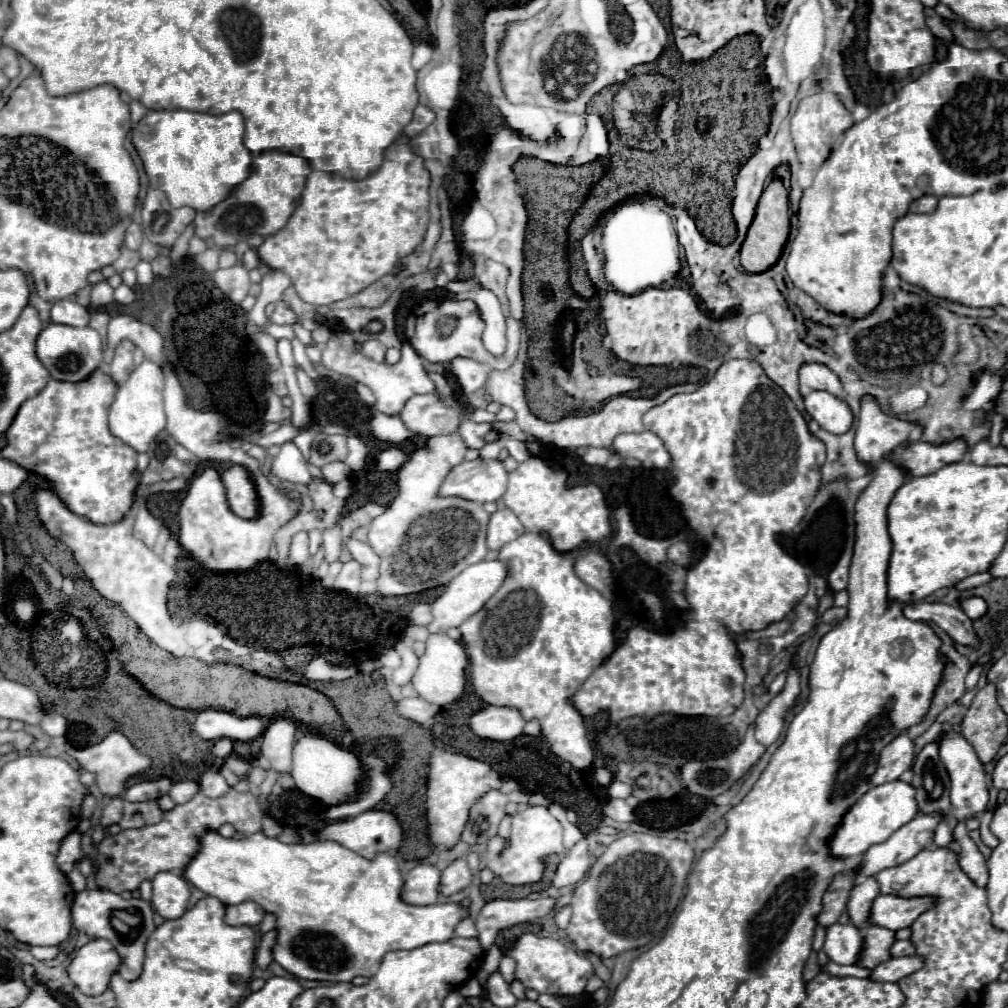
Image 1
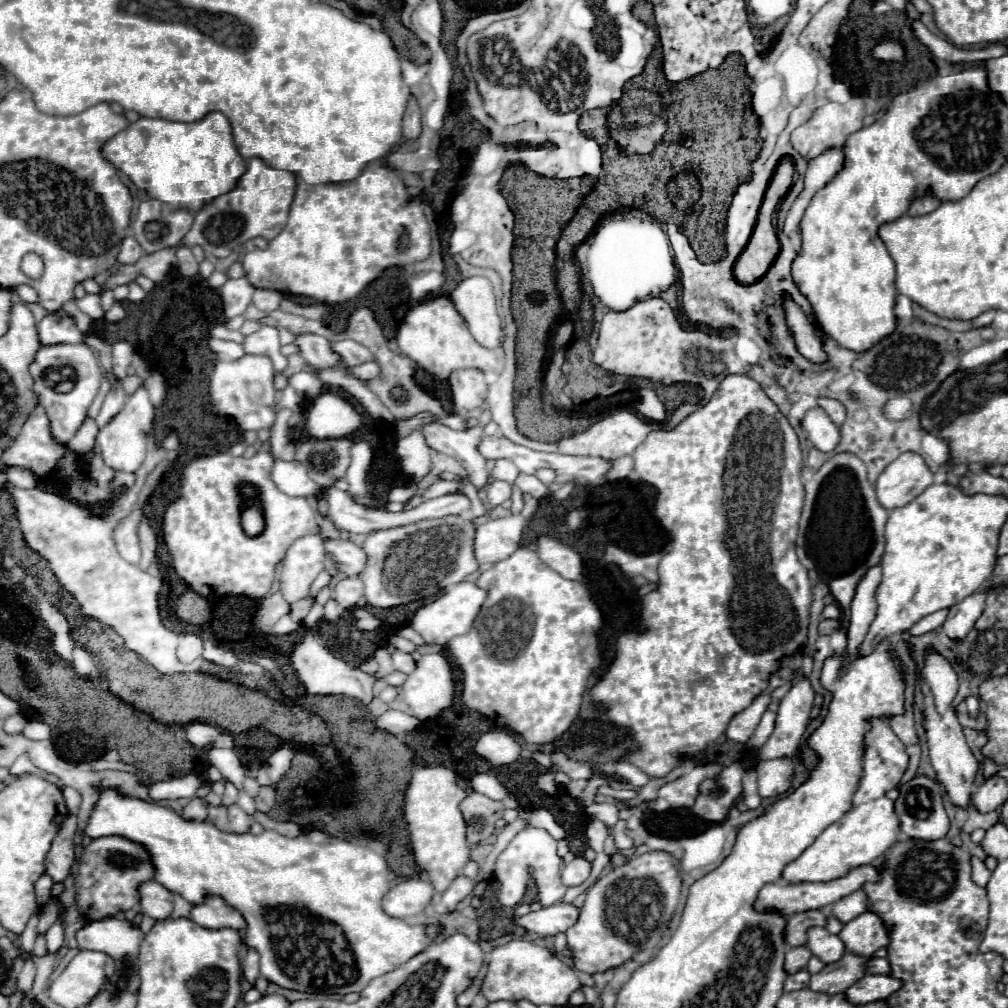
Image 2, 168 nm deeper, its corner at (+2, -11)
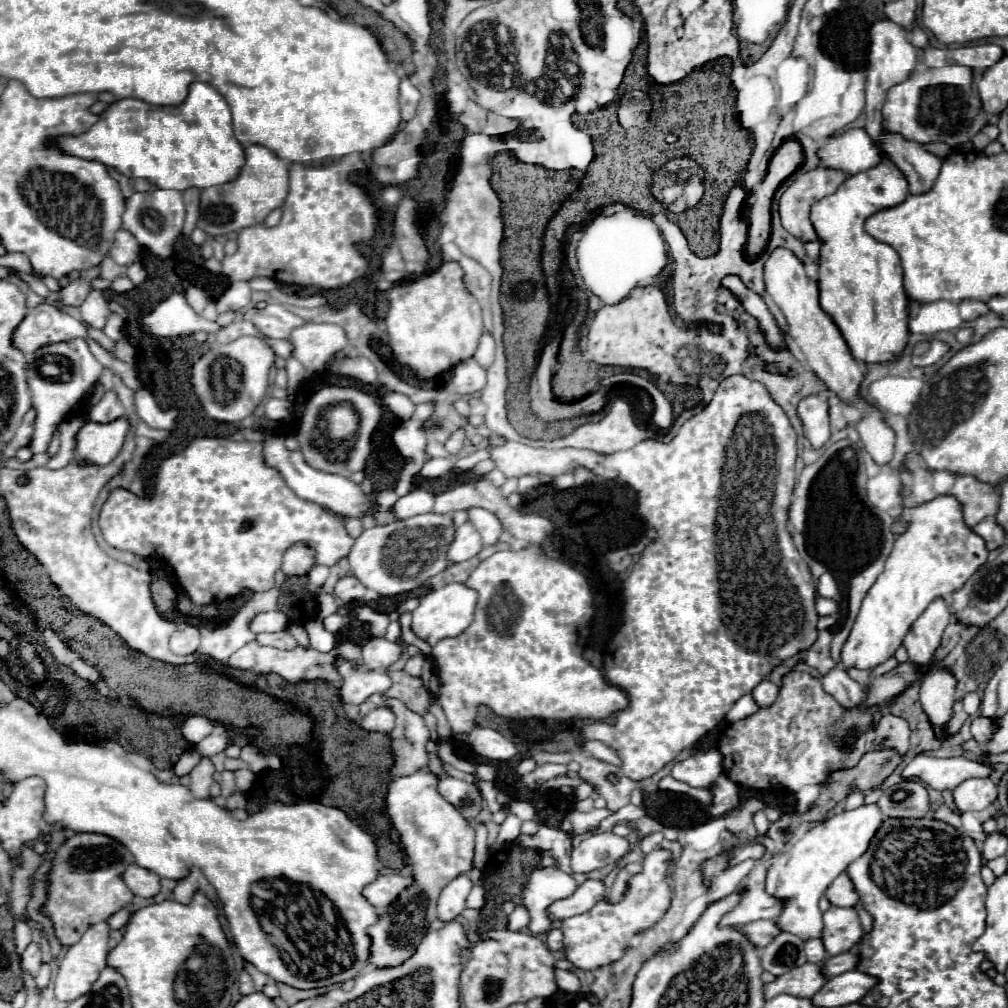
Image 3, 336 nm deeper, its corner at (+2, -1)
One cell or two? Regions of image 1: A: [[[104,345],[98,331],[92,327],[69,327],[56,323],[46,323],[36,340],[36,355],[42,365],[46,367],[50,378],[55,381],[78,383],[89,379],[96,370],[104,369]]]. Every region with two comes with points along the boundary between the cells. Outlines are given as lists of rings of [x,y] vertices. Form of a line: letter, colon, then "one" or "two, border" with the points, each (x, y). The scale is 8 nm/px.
A: one

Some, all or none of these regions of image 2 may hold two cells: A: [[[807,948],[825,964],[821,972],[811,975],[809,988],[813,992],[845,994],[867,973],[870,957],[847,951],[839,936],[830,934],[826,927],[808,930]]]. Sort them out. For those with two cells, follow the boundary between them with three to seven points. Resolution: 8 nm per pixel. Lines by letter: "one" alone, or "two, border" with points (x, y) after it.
A: two, border (847, 951), (834, 963), (825, 965)

